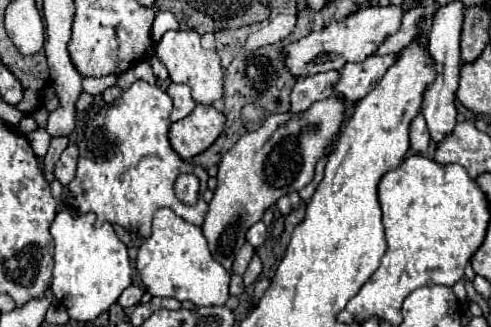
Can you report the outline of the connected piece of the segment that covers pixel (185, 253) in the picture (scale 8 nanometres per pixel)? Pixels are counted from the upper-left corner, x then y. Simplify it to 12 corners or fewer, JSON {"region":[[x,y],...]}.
{"region":[[153,215],[137,271],[153,297],[225,305],[231,275],[201,227]]}

